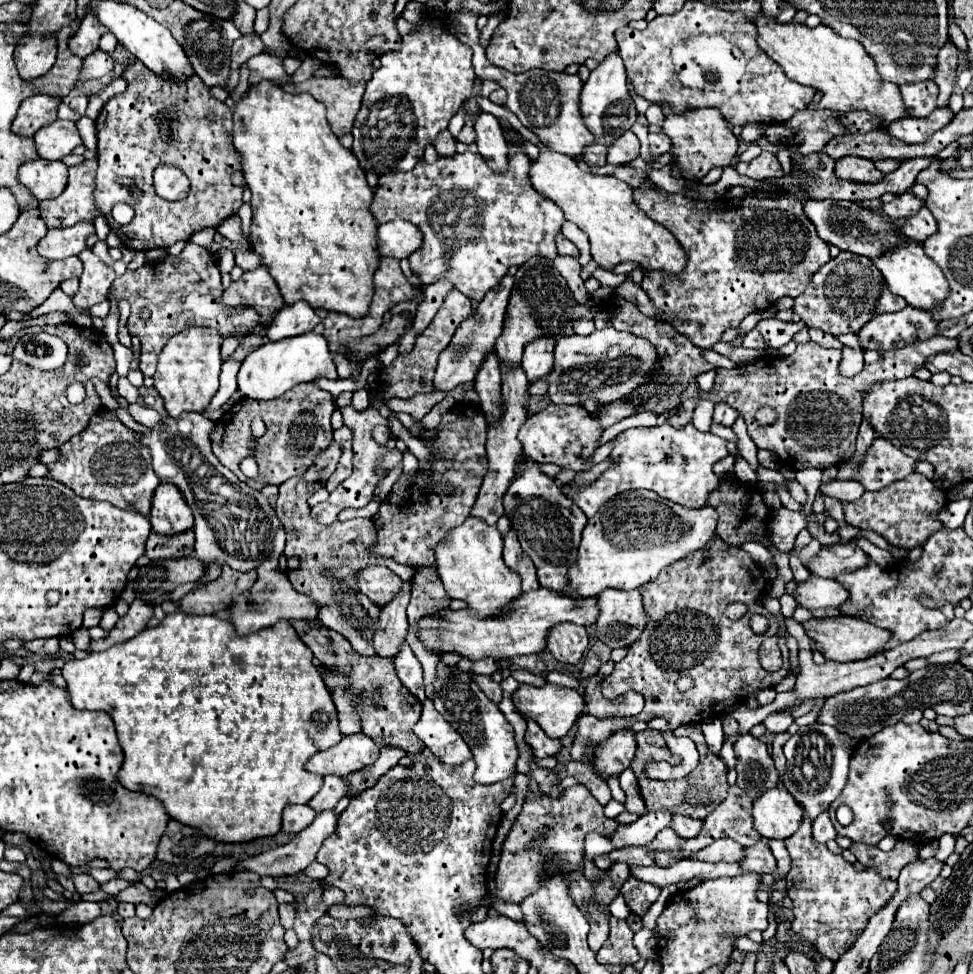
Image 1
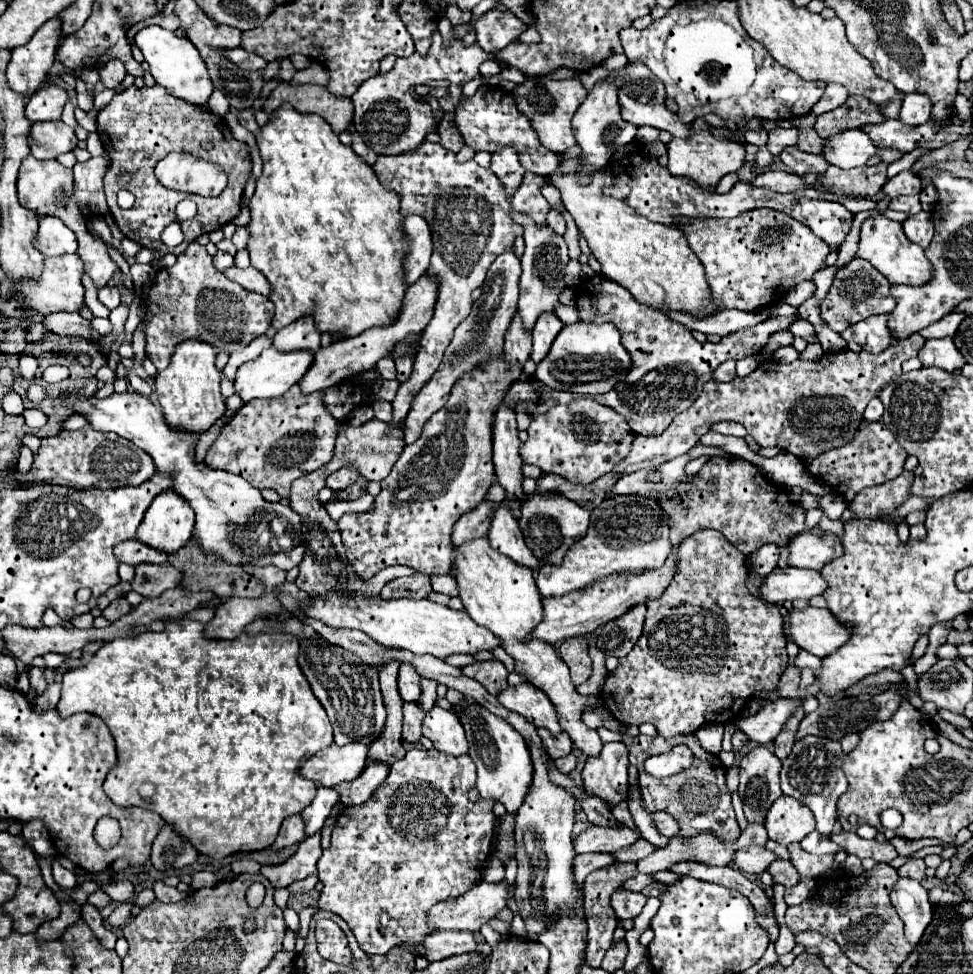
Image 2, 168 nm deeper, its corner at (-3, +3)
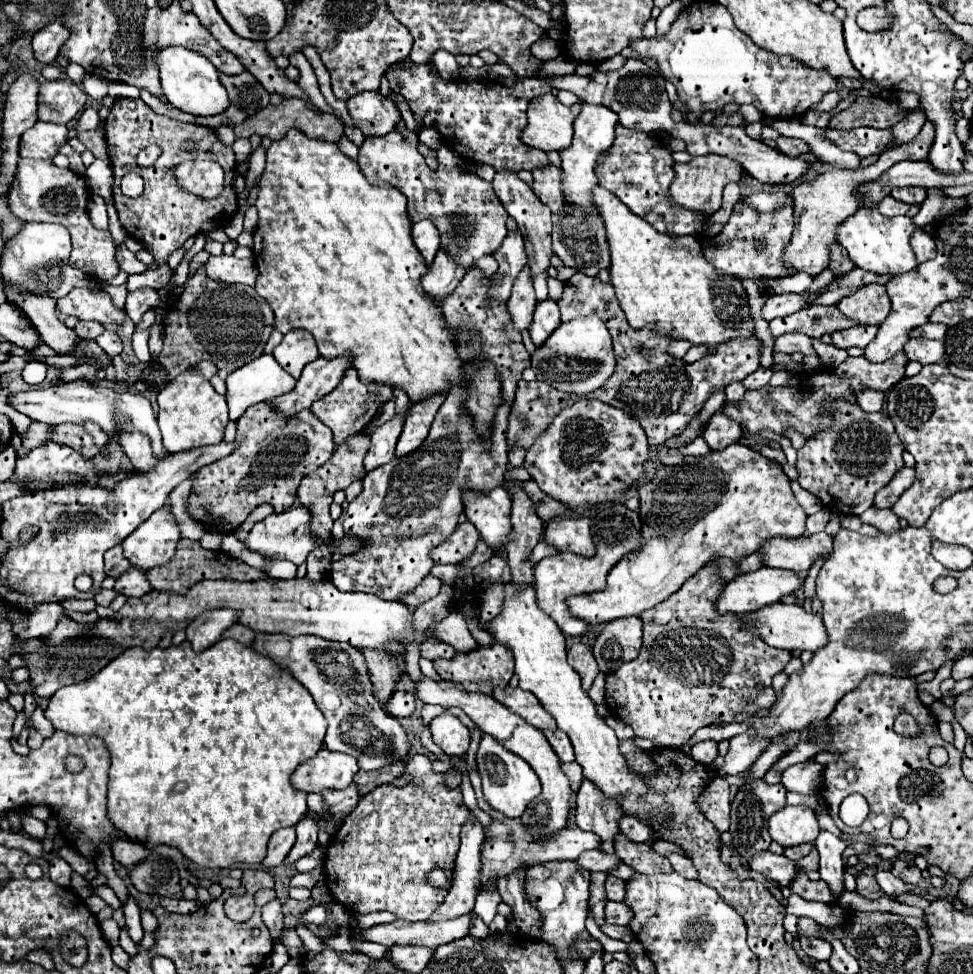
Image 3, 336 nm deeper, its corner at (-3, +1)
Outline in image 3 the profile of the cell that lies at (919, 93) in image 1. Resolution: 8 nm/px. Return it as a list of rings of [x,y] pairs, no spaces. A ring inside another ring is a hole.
[[[920,109],[916,111],[910,111],[900,123],[896,123],[890,131],[892,131],[892,147],[898,147],[898,145],[904,145],[908,143],[910,139],[914,139],[918,135],[918,131],[922,129],[924,125],[924,113]]]

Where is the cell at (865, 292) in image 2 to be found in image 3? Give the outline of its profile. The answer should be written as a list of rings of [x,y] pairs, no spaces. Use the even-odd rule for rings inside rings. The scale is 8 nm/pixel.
[[[884,285],[860,287],[854,295],[844,297],[836,305],[848,319],[860,325],[878,325],[890,313],[890,297]]]

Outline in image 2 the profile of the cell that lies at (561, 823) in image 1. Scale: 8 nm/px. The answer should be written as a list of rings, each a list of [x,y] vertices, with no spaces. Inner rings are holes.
[[[482,881],[480,885],[474,885],[468,893],[456,897],[456,899],[448,899],[448,901],[442,901],[438,905],[434,905],[428,913],[430,917],[430,923],[434,929],[438,931],[446,931],[446,929],[466,929],[466,931],[480,931],[480,927],[496,917],[502,909],[508,907],[508,895],[512,895],[516,889],[516,885],[508,885],[506,881],[500,881],[500,883],[486,883]]]

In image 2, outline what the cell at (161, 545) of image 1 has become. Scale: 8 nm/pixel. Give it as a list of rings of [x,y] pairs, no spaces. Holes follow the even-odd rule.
[[[124,541],[116,547],[116,557],[124,563],[132,563],[132,565],[138,565],[138,563],[144,563],[144,561],[150,561],[150,563],[164,563],[168,561],[168,553],[162,553],[146,543],[140,543],[140,541]]]

